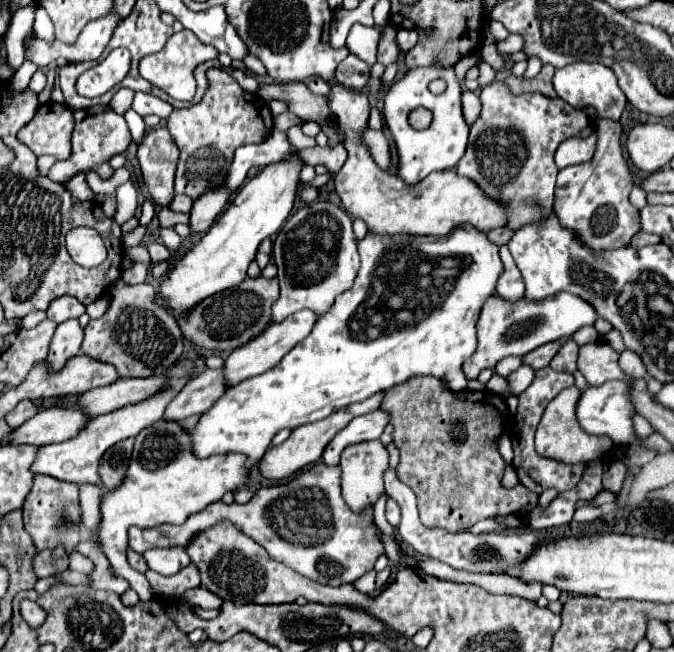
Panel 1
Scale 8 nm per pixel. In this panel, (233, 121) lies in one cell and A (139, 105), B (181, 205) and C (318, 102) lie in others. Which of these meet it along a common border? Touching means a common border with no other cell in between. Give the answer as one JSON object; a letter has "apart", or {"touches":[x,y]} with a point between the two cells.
{"A":{"touches":[169,114]},"B":{"touches":[186,195]},"C":{"touches":[262,98]}}

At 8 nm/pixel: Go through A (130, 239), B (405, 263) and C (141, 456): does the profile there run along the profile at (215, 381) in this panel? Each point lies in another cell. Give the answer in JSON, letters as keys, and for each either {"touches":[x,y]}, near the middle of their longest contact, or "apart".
{"A":"apart","B":{"touches":[215,401]},"C":{"touches":[170,420]}}

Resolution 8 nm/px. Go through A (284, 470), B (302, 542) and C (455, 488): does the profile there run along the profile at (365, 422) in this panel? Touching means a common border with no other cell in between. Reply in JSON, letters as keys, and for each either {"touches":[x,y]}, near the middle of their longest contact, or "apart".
{"A":{"touches":[344,426]},"B":{"touches":[329,465]},"C":{"touches":[386,413]}}

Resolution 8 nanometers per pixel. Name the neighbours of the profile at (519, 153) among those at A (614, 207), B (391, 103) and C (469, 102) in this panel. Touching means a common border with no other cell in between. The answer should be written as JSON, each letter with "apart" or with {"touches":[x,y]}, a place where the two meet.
{"A":{"touches":[554,189]},"B":{"touches":[466,147]},"C":{"touches":[480,110]}}

